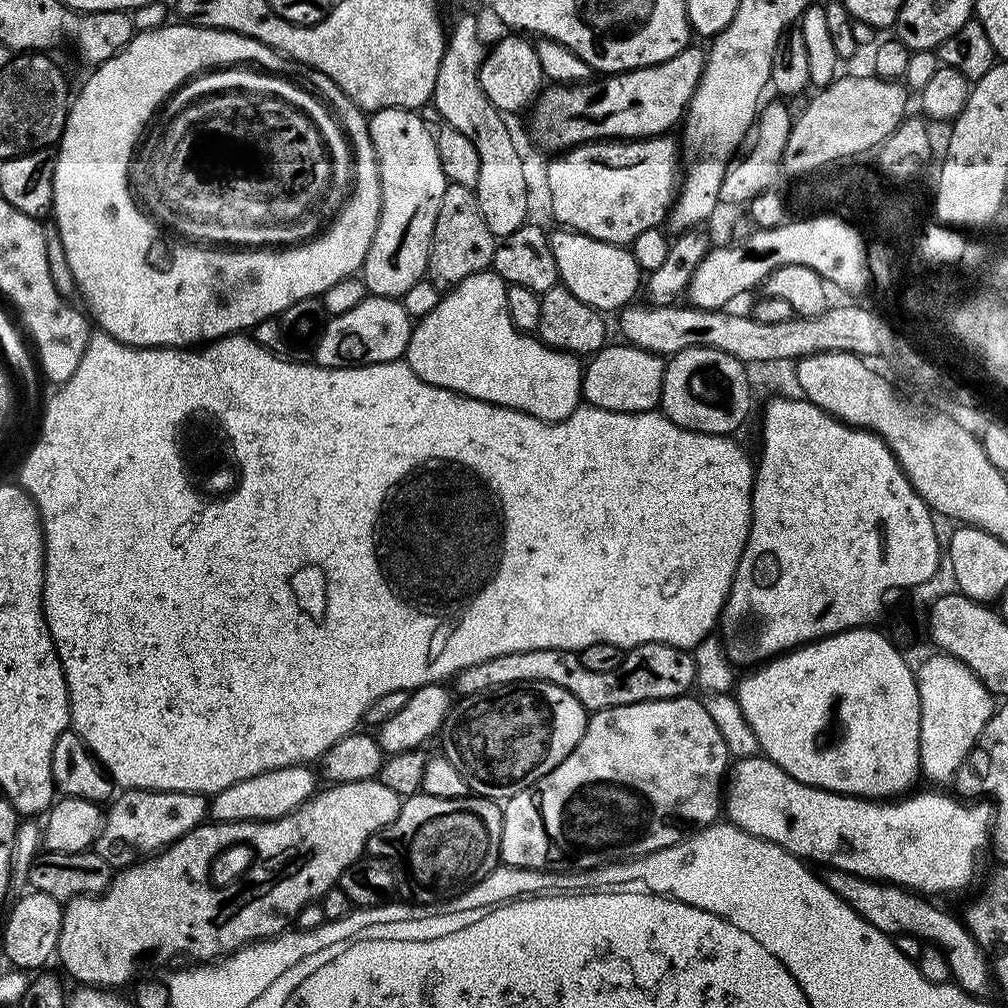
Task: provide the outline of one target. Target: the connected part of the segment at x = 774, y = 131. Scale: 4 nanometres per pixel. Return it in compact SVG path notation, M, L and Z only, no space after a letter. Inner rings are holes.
M780 100L767 101L757 113L754 125L754 139L752 148L732 170L727 169L724 174L722 187L719 190L719 200L726 204L749 204L763 192L773 191L782 176L782 158L792 130L794 116ZM756 136L756 140L755 140ZM755 140L755 141L754 141Z

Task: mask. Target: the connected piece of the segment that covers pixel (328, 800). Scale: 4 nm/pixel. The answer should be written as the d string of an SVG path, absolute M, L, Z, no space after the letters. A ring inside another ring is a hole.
M363 780L362 782L346 782L345 784L334 784L324 786L317 791L315 796L309 798L305 804L298 806L290 814L286 814L277 820L235 820L234 822L205 822L199 824L194 830L190 830L178 842L174 842L169 848L164 848L147 858L137 859L136 863L128 868L119 869L108 883L105 892L98 896L79 896L67 901L63 905L62 914L62 934L58 934L58 946L56 947L55 959L60 960L60 964L73 976L80 986L89 988L103 988L105 990L120 990L123 984L131 985L133 981L141 975L143 968L148 968L152 963L160 964L163 960L172 960L175 956L189 956L192 962L215 962L225 956L231 956L240 948L248 944L254 944L257 940L267 940L275 938L289 927L288 924L307 904L315 905L326 894L326 890L337 887L342 870L350 866L350 862L360 859L365 855L368 839L378 830L390 826L394 818L398 818L402 797L394 794L394 790L388 789L379 780ZM235 844L245 844L256 857L237 874L233 880L228 880L225 884L208 884L208 875L212 872L212 863L223 854L227 848L232 848Z

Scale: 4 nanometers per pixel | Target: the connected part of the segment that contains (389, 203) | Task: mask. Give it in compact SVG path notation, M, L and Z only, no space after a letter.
M383 108L368 116L368 133L372 148L376 151L376 167L380 169L380 217L370 250L364 259L362 279L373 296L402 298L414 282L425 279L428 271L428 251L434 234L434 222L438 218L438 206L442 206L442 194L448 180L438 158L432 132L424 124L424 119L407 108Z

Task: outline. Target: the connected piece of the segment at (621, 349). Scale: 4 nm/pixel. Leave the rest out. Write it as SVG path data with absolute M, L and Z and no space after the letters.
M609 342L600 352L592 353L583 365L583 399L591 407L615 412L650 412L659 405L664 381L665 357L627 342Z

